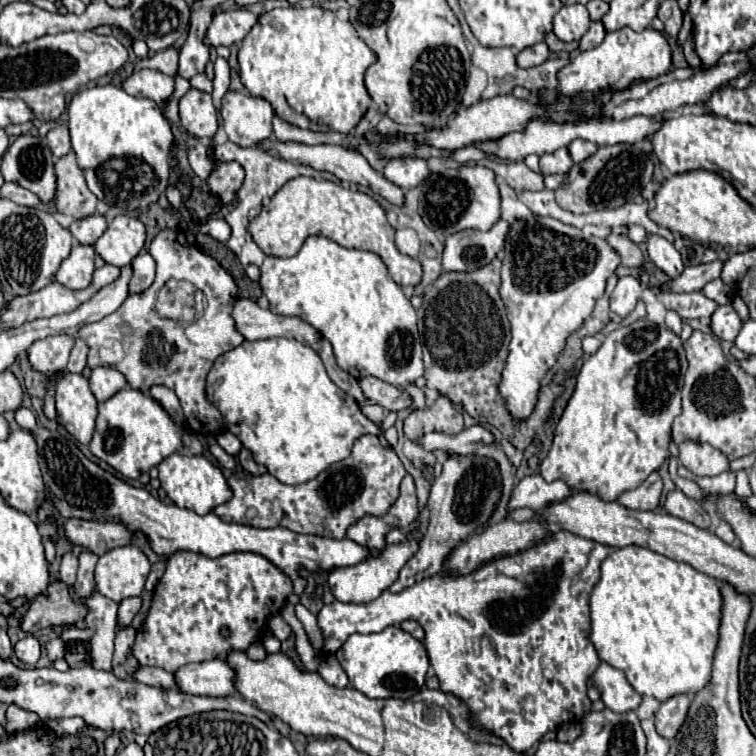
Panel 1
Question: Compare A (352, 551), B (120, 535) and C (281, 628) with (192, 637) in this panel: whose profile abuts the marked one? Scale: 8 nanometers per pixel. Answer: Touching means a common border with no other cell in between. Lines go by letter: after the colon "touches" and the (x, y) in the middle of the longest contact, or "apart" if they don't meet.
A: touches (238, 551)
B: apart
C: touches (270, 617)

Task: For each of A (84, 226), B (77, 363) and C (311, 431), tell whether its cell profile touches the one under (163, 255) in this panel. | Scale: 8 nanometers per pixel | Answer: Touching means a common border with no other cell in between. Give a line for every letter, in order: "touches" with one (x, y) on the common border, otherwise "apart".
A: apart
B: touches (87, 347)
C: touches (206, 379)

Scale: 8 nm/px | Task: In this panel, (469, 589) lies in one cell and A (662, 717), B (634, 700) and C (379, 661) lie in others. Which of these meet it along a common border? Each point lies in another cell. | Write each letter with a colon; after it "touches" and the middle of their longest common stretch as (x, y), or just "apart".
A: apart
B: touches (595, 669)
C: touches (366, 633)

